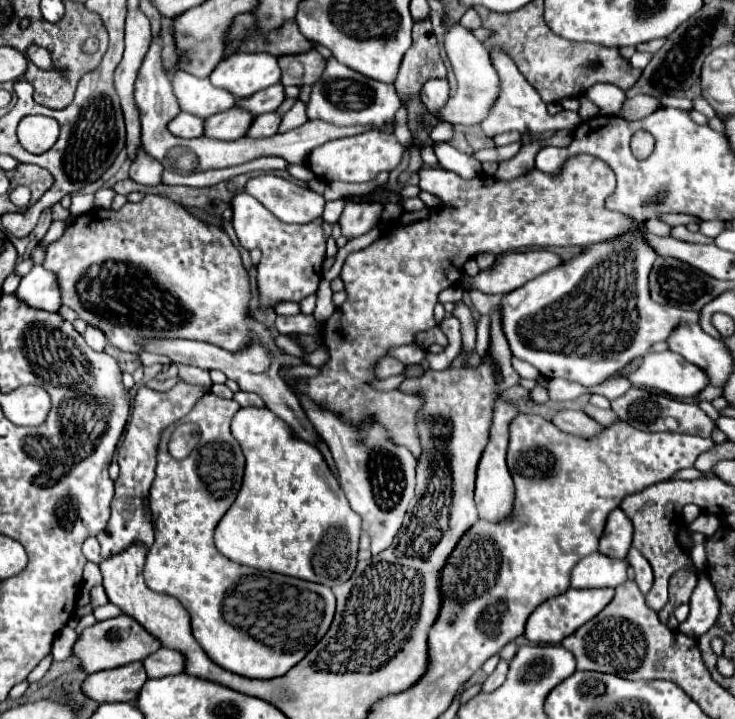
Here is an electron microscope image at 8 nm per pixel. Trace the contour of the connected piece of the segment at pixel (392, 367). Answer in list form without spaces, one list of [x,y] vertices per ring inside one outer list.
[[[391,357],[382,358],[375,369],[375,375],[377,379],[385,379],[393,375],[398,375],[403,372],[404,365],[399,361]]]

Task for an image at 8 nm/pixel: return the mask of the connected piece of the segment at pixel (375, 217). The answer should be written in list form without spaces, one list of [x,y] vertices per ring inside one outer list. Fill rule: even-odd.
[[[348,201],[338,221],[342,227],[342,235],[352,239],[368,233],[380,223],[382,211],[384,211],[384,205],[378,201],[364,201],[364,203]]]

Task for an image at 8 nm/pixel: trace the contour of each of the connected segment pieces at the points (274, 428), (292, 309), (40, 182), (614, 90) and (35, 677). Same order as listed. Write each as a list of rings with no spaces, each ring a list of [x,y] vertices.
[[[266,407],[240,409],[232,419],[232,433],[234,439],[242,445],[246,469],[236,501],[216,527],[214,541],[218,551],[228,559],[254,567],[258,571],[292,575],[298,579],[324,583],[328,587],[348,581],[356,569],[362,519],[350,509],[350,503],[346,499],[338,497],[340,485],[322,453],[308,441],[296,441],[288,425]]]
[[[282,301],[276,305],[274,311],[278,315],[296,315],[296,313],[300,313],[300,305],[296,301]]]
[[[18,165],[14,171],[8,173],[8,179],[10,179],[10,189],[16,189],[18,185],[24,185],[32,191],[30,203],[36,203],[54,183],[52,175],[46,169],[36,167],[36,165]]]
[[[596,83],[586,91],[586,97],[600,109],[602,115],[618,115],[626,95],[620,87],[610,83]]]
[[[48,655],[48,657],[44,657],[32,671],[30,671],[30,675],[26,677],[26,681],[28,683],[36,683],[36,681],[40,681],[42,677],[44,677],[44,673],[48,671],[48,667],[50,667],[50,663],[52,663],[52,657]]]

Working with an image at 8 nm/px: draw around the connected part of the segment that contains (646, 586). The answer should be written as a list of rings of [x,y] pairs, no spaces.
[[[630,549],[628,551],[628,563],[634,567],[634,573],[636,573],[636,577],[634,577],[634,581],[636,581],[636,585],[640,587],[640,591],[642,593],[648,593],[650,591],[650,587],[652,587],[652,581],[654,581],[654,575],[652,575],[652,567],[650,567],[650,563],[642,557],[642,553],[638,553],[638,549]]]

